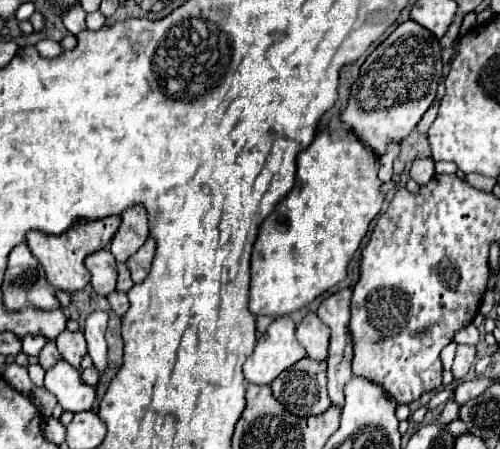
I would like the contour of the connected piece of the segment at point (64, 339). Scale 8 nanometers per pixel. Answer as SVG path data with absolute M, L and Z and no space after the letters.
M82 330L60 332L60 336L56 338L56 346L58 346L62 358L68 360L68 364L72 364L74 368L80 368L80 360L86 354L86 340L84 340Z

